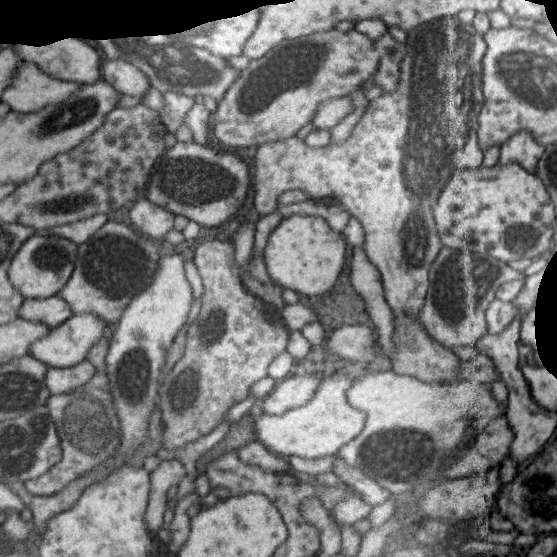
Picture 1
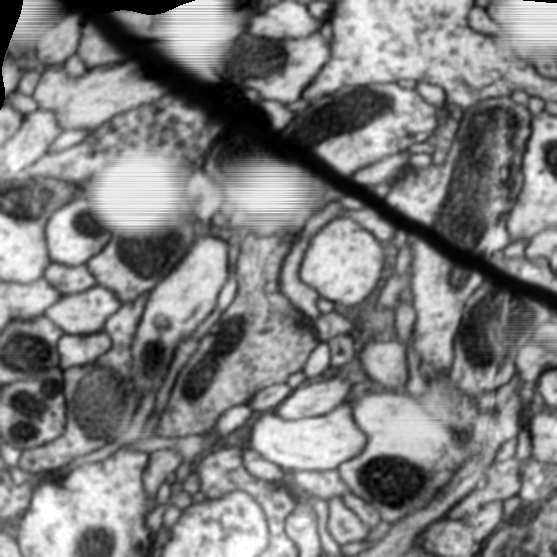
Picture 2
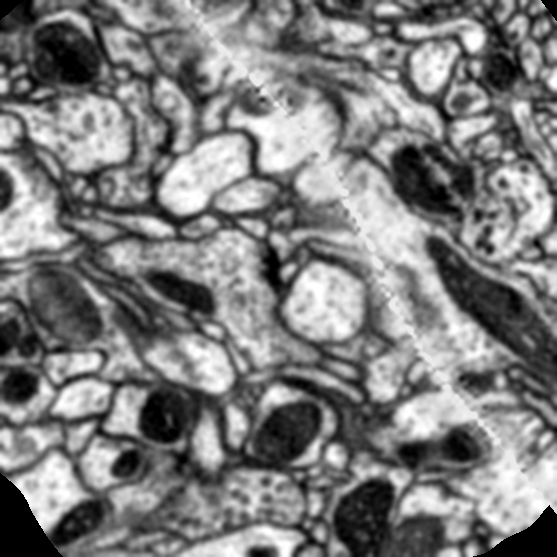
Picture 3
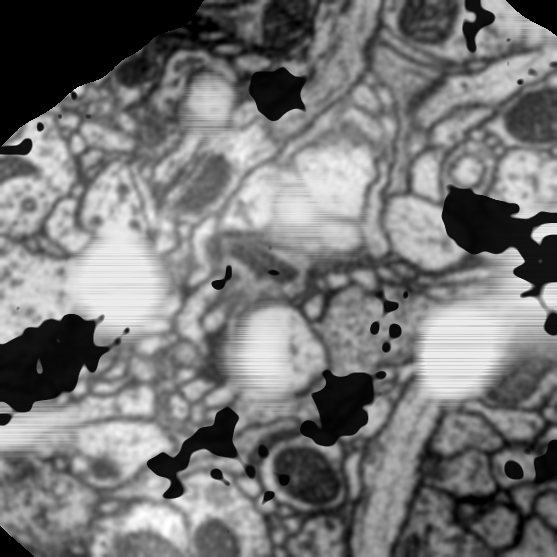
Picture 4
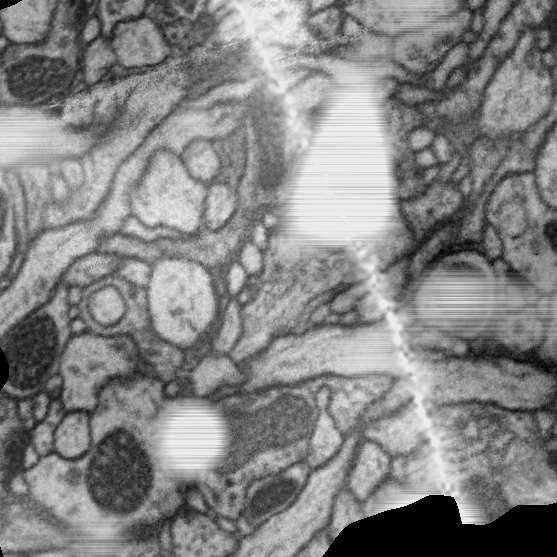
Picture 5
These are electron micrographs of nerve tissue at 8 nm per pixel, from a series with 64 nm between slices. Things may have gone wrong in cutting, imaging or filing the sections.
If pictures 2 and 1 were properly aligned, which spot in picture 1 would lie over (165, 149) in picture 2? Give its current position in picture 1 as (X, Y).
(101, 186)

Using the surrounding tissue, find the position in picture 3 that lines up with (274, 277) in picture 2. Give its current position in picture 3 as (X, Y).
(266, 324)

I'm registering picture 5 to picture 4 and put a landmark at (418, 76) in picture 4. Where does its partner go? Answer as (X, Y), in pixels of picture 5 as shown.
(38, 224)

